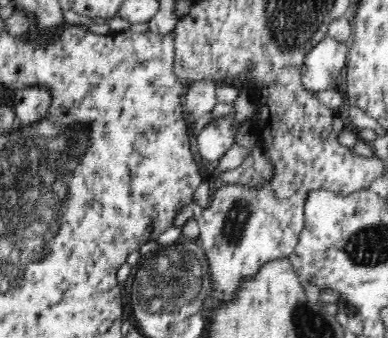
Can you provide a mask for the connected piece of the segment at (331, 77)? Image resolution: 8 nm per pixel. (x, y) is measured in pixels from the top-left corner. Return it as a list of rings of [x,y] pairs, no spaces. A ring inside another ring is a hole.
[[[324,37],[304,58],[301,81],[306,90],[319,93],[336,88],[340,73],[347,64],[349,49],[343,42]]]

